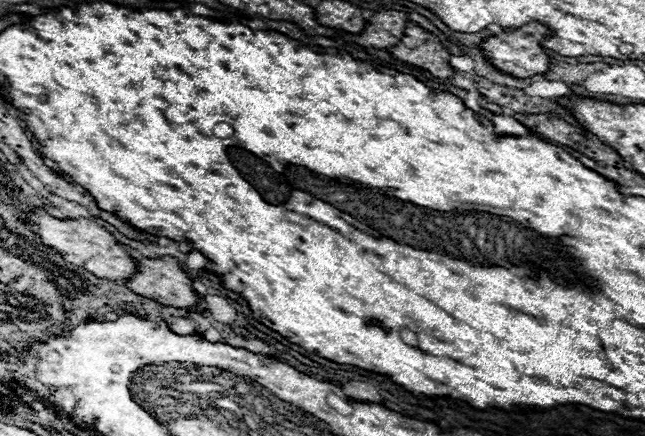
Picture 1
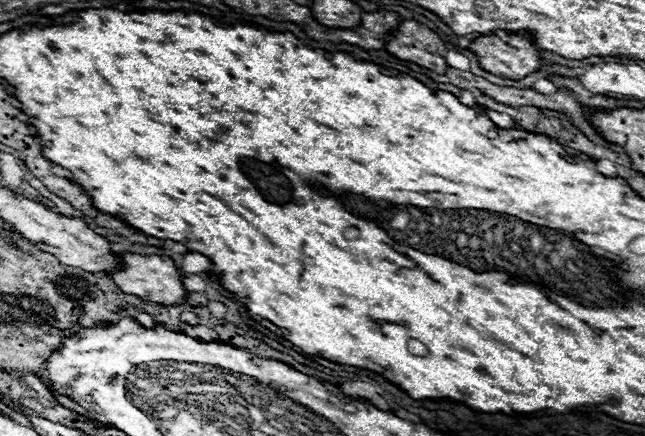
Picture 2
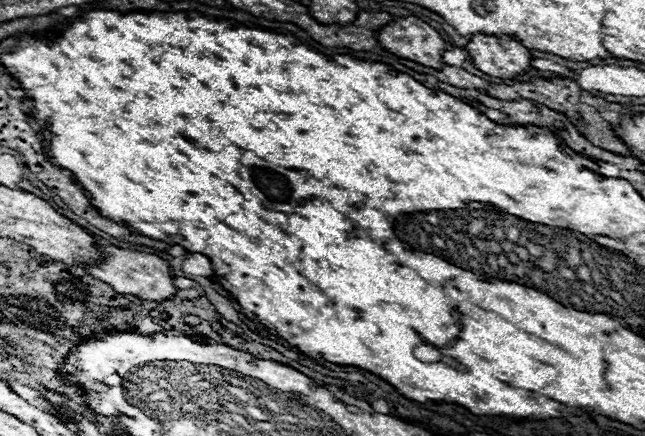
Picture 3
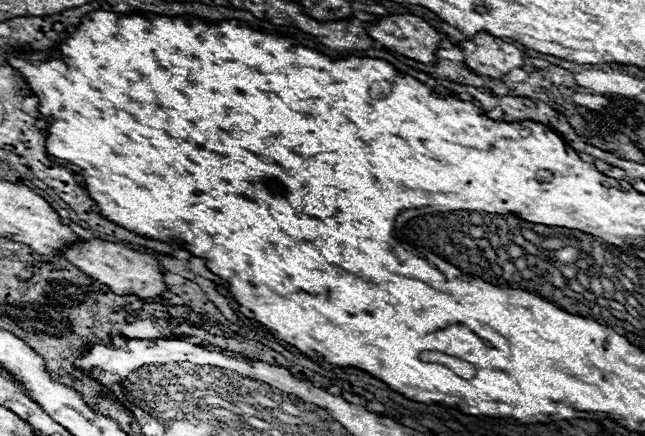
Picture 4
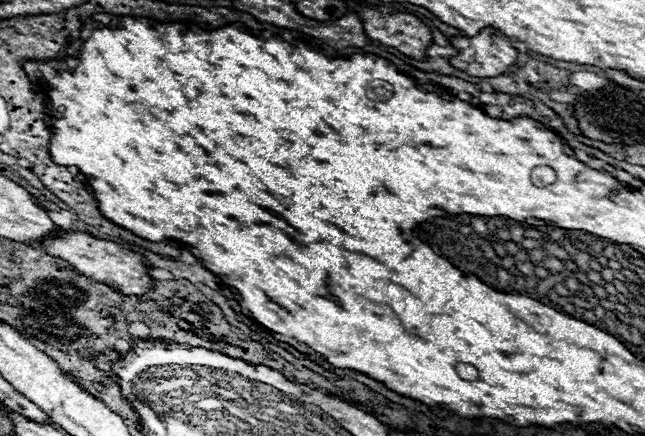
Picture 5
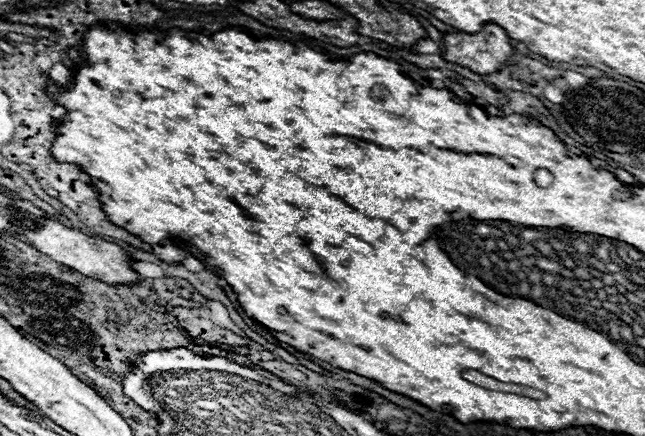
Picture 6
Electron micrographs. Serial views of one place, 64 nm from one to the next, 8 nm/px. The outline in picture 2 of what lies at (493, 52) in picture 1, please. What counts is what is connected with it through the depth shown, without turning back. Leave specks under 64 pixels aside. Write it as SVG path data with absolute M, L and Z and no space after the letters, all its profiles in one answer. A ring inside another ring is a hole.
M524 32L510 34L504 40L496 34L478 36L468 50L478 56L478 62L484 70L502 78L520 80L526 74L540 70L538 50L532 46L530 38L524 36Z

